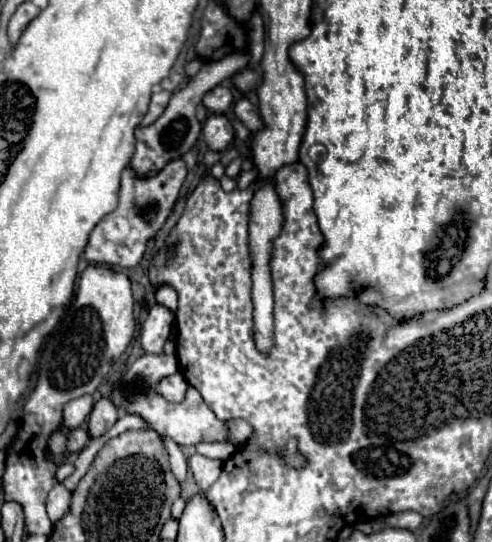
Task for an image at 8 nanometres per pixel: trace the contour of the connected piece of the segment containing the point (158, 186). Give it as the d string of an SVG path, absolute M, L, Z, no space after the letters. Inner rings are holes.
M183 160L169 162L159 174L151 178L137 178L133 170L125 170L121 178L121 190L119 190L119 206L115 212L109 214L109 218L95 226L91 232L89 244L85 248L85 258L89 262L97 264L117 264L121 268L133 268L139 264L145 252L145 244L149 238L153 238L165 224L167 216L171 214L171 208L179 196L179 190L183 186L183 180L187 176L187 166ZM103 228L117 228L117 232L105 232Z

